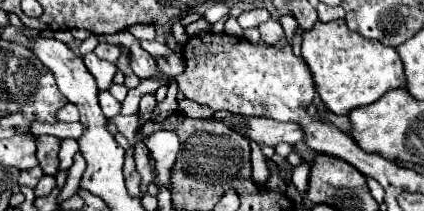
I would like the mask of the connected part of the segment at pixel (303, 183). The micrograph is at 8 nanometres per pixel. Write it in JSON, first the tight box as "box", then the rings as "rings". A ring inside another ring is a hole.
{"box":[291,161,311,193],"rings":[[[301,161],[297,167],[293,167],[293,177],[291,177],[291,181],[295,183],[295,187],[297,187],[301,193],[307,191],[307,183],[309,183],[309,167],[311,167],[309,161]]]}

